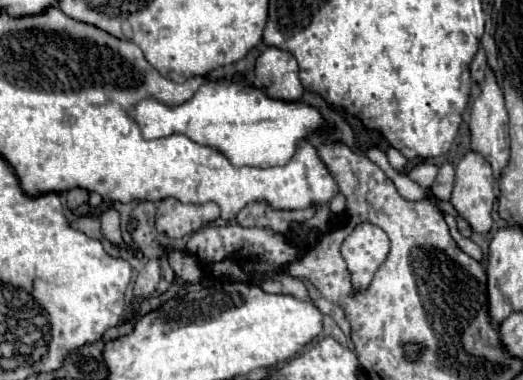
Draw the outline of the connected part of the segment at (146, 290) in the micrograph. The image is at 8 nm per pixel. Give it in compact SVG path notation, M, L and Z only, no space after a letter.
M155 258L155 260L149 260L143 270L139 272L137 276L137 282L135 282L135 296L151 296L157 288L157 282L161 278L161 260Z

